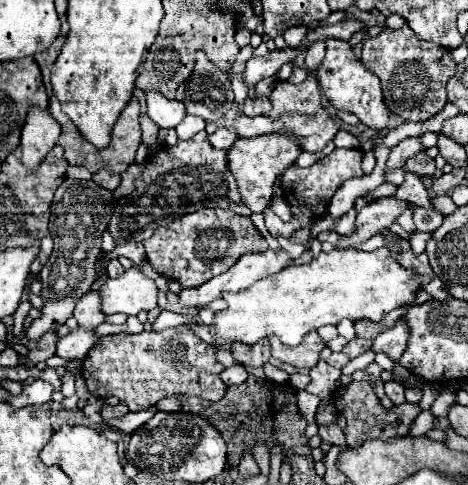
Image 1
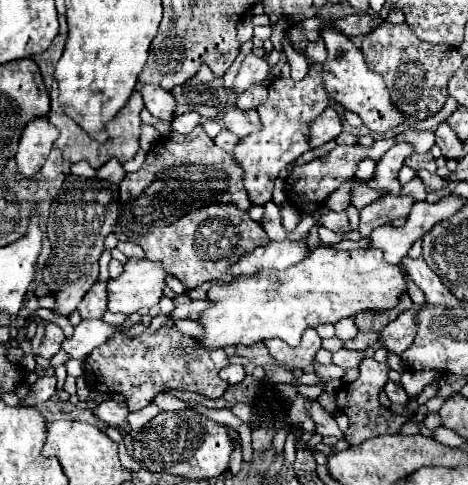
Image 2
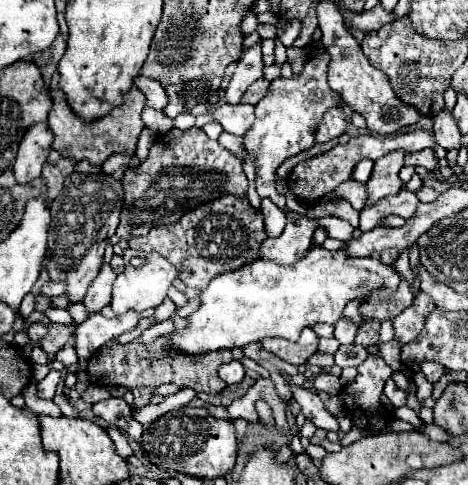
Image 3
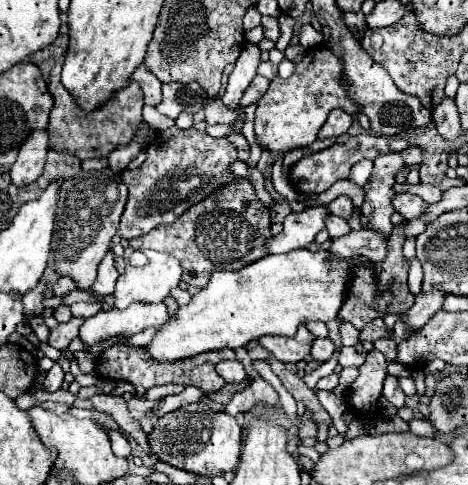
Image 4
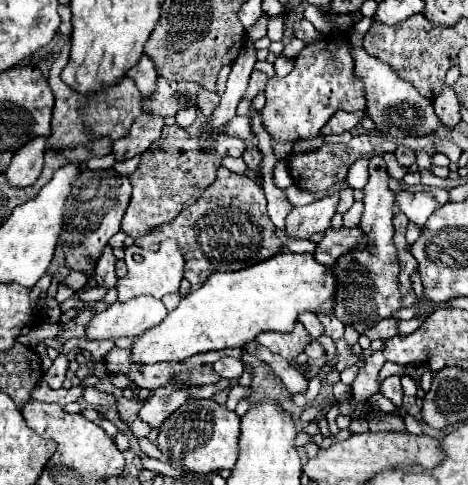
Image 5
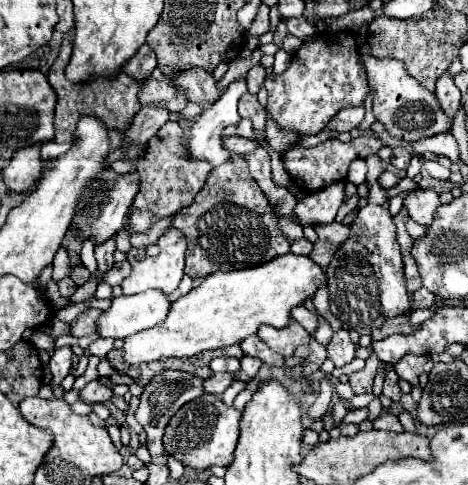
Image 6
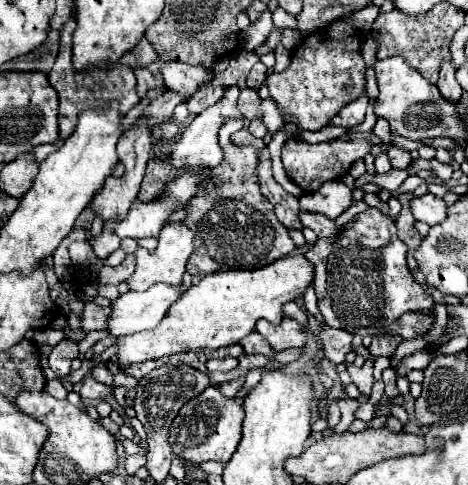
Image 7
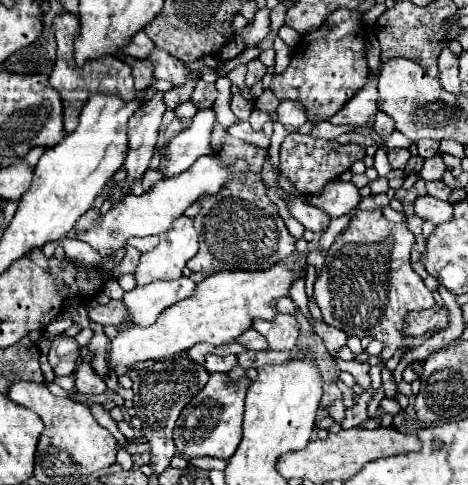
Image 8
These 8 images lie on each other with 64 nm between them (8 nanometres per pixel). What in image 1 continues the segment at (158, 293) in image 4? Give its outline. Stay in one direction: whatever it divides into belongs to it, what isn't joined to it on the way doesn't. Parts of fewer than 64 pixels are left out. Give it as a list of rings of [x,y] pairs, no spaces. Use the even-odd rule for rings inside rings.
[[[138,268],[126,270],[120,278],[108,278],[100,286],[100,310],[110,314],[138,316],[158,306],[158,288]]]

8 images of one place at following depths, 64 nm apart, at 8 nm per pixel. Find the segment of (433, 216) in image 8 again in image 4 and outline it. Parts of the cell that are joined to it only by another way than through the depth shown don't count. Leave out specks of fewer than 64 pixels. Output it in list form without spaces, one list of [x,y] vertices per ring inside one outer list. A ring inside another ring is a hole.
[[[402,192],[402,194],[396,194],[392,198],[392,206],[394,206],[396,212],[400,212],[404,216],[404,220],[412,220],[412,218],[418,218],[418,216],[424,214],[426,202],[420,196]]]

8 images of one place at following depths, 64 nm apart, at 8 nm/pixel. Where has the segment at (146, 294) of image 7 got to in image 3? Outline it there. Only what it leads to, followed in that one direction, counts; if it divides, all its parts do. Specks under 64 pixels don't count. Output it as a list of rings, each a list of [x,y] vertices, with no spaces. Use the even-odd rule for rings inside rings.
[[[164,298],[164,302],[162,302],[162,304],[156,308],[156,314],[154,314],[154,318],[156,318],[158,322],[162,322],[162,320],[170,318],[170,316],[174,314],[174,310],[176,310],[174,302],[172,302],[170,298]],[[126,312],[112,320],[102,314],[88,316],[74,332],[74,350],[78,358],[90,358],[100,346],[112,342],[126,330],[134,330],[140,316],[138,312]]]

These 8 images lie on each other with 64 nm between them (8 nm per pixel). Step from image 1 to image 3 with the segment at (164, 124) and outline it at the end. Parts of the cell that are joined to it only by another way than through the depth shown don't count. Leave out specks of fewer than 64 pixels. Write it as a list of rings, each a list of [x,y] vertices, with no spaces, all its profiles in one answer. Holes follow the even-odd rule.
[[[138,76],[138,78],[134,80],[134,86],[144,92],[144,96],[146,96],[146,106],[148,106],[148,108],[154,108],[154,110],[162,112],[164,106],[168,104],[168,96],[166,96],[164,88],[160,86],[160,82],[154,82],[154,80],[148,80],[148,78],[144,78],[144,76]]]

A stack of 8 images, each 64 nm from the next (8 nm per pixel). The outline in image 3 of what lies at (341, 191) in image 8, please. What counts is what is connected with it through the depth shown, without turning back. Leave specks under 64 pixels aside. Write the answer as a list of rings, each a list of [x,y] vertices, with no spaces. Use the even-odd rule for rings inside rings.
[[[288,212],[286,228],[278,238],[266,238],[260,246],[260,258],[272,260],[280,266],[294,264],[312,248],[312,234],[316,230],[316,220],[308,220],[302,214]]]

